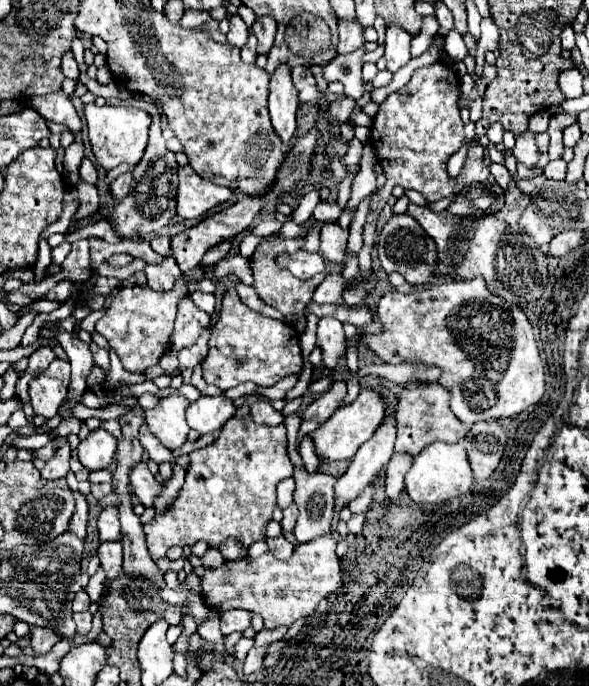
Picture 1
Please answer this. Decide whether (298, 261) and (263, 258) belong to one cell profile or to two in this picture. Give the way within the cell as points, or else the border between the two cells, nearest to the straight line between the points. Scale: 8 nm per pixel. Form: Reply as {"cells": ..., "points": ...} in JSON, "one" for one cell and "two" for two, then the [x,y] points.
{"cells":"two","points":[[302,249],[291,253],[281,252],[275,256],[274,261],[277,263],[278,269],[288,270],[294,277],[306,280]]}

